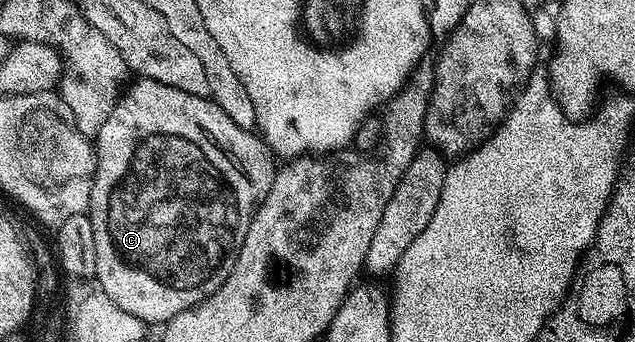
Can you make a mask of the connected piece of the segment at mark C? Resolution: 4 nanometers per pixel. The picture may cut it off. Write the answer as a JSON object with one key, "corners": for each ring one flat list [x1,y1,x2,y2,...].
{"corners":[[144,78,134,79,134,84,130,83,128,87,121,93,121,97,117,100,115,110,111,110,111,118,107,118,107,122,103,122,103,130,99,130,99,134,95,137,95,151,97,153,97,169,93,175,93,185,91,186,91,198,89,199,89,211,88,216,93,223,93,229,95,230,95,258,97,259,97,274,95,277,96,283,99,282,100,291,107,293,111,299,114,300,116,306,122,307,128,314,136,316,143,321,146,325,158,326,164,325,171,318,175,318,175,314,179,314,183,310,193,308,200,300,205,300,215,290,219,290,219,286,223,286,223,282,231,274,231,270,235,266,237,261,237,255,239,250,243,246,243,238,247,238,247,230,251,226,253,221,253,214,257,210,258,204,261,199,269,193,269,187,273,181,273,174,275,171,274,153,271,151,268,144,256,131,244,128,243,126,235,126,235,122,231,122,231,118,227,118,227,114,223,114,223,110,218,104,213,103,212,99,195,96,193,94,187,94,183,90,175,90,175,86,163,86,163,82,155,82,154,80,146,80]]}

